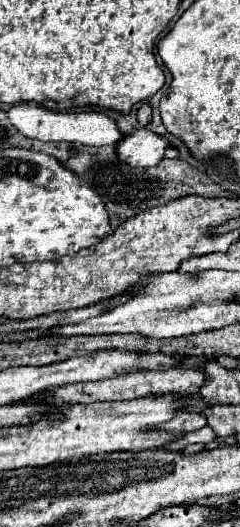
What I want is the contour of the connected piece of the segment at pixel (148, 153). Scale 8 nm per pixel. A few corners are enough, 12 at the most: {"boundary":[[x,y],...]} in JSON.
{"boundary":[[141,128],[117,146],[121,162],[153,168],[169,140]]}

